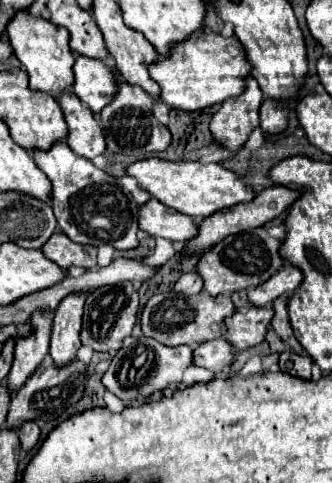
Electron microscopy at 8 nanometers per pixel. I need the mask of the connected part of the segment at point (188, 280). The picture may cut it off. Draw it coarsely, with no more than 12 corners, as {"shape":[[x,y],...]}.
{"shape":[[183,273],[175,291],[193,295],[203,289],[199,273]]}

